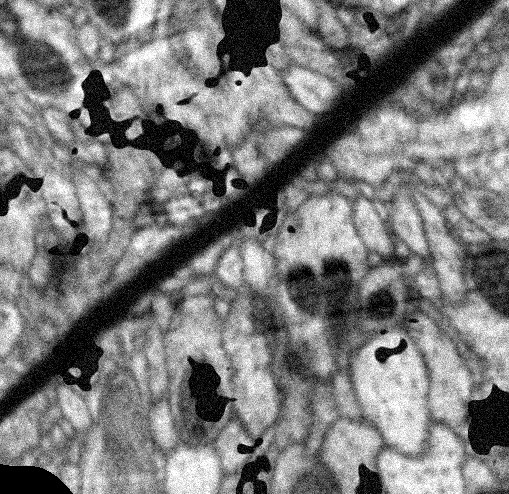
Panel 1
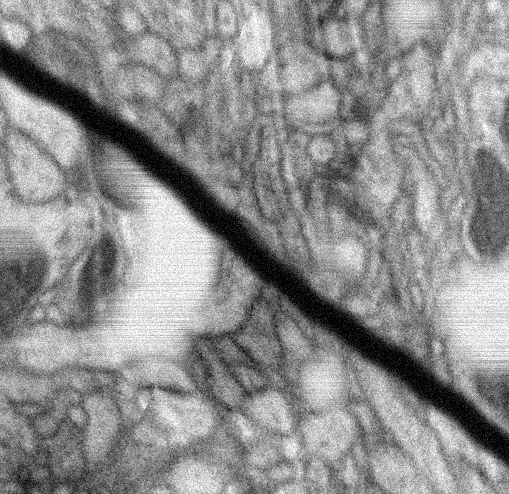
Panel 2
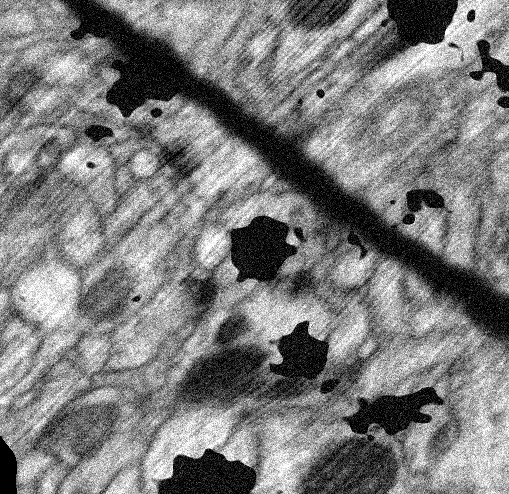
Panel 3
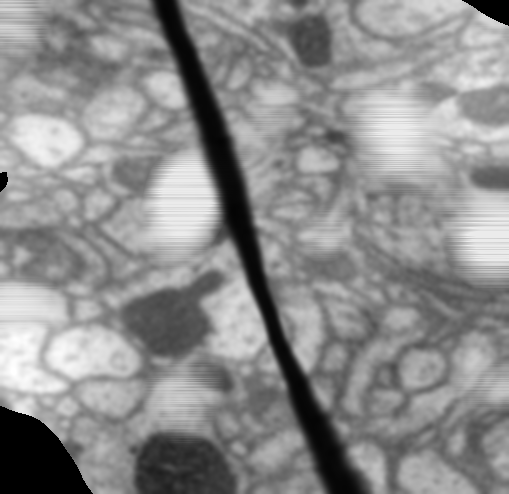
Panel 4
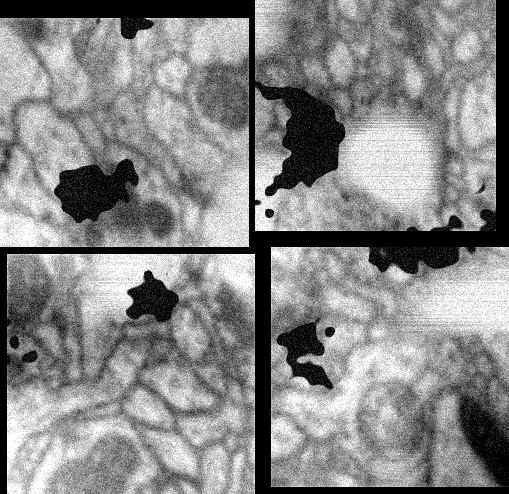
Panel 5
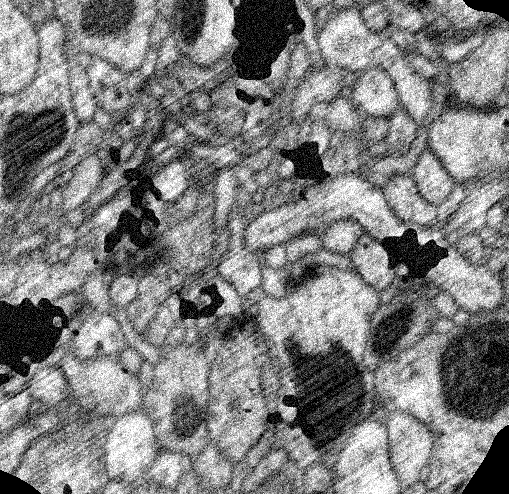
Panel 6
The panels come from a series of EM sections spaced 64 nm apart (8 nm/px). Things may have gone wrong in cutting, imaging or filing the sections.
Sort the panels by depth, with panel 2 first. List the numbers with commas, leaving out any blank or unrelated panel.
2, 6, 4, 3, 5, 1

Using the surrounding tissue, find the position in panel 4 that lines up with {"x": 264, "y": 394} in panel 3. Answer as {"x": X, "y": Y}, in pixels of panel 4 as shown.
{"x": 184, "y": 364}

